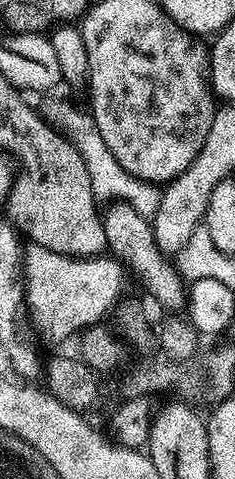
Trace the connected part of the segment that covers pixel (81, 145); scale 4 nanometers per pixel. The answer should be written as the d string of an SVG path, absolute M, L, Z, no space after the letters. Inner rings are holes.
M54 101L47 109L44 109L44 116L62 136L67 137L74 144L76 151L80 151L80 155L88 167L88 175L92 179L92 191L99 202L106 201L105 203L110 203L120 198L121 204L131 205L133 209L142 214L146 215L151 212L151 182L129 177L127 173L115 167L112 151L108 151L108 143L104 143L104 139L96 127L93 116L89 112L81 113L76 106L69 105L66 101ZM121 193L126 194L123 197L118 197Z

